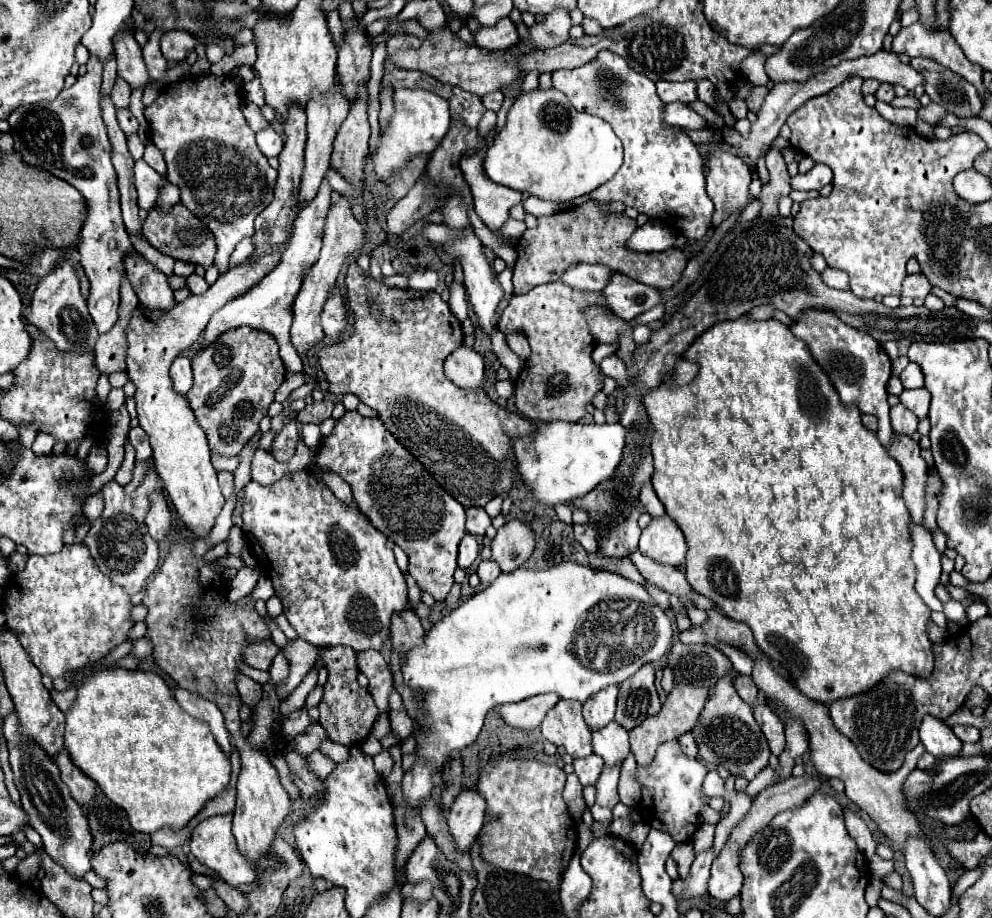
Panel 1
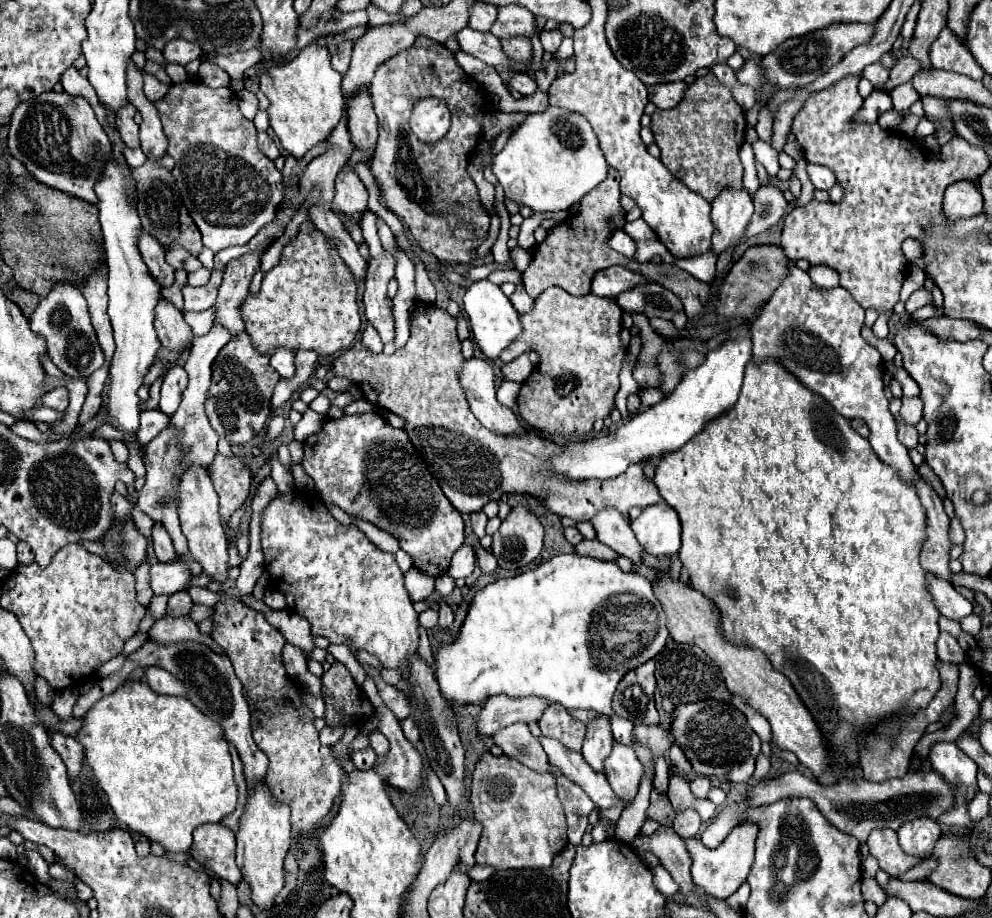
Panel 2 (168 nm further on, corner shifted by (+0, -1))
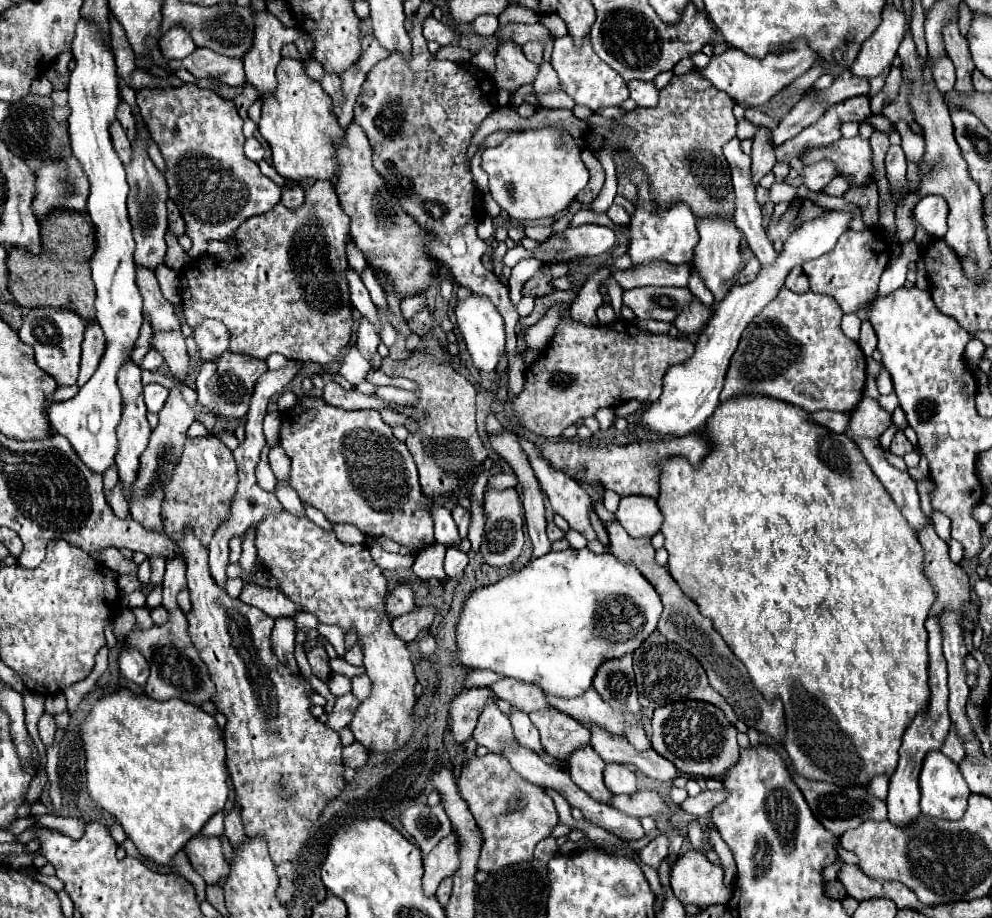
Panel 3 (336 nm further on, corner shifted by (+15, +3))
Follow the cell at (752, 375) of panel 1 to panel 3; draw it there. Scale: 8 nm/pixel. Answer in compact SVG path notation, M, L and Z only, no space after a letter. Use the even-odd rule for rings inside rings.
M739 395L739 397L733 397L729 401L723 401L717 409L715 409L715 415L707 421L705 429L699 433L707 443L709 443L709 453L701 459L699 465L691 465L685 457L677 455L677 457L665 457L659 461L659 497L657 497L657 503L659 503L659 509L665 517L663 525L661 525L661 533L665 535L665 549L669 553L669 571L673 575L673 579L679 583L681 591L695 601L695 605L699 607L699 613L713 619L713 627L715 631L723 637L723 641L729 645L729 649L733 651L733 655L747 667L755 687L765 695L765 699L773 699L775 695L781 697L783 701L783 707L785 707L785 725L787 725L787 735L783 739L783 745L791 757L791 763L795 767L795 771L805 777L805 779L811 779L811 781L827 781L827 783L837 783L841 787L855 787L855 785L867 785L875 775L881 775L881 773L889 773L893 775L895 767L897 767L897 751L901 747L901 737L905 733L905 729L909 727L909 723L913 721L913 717L923 711L927 707L927 701L929 701L929 685L927 685L927 631L925 631L925 619L929 615L929 607L931 603L935 601L935 591L933 587L929 587L929 581L925 579L925 575L921 575L921 559L923 559L923 547L917 539L917 533L909 527L907 519L903 519L899 507L893 503L893 499L887 495L885 487L881 485L881 481L873 475L871 467L865 463L865 457L861 455L859 447L847 437L847 435L839 435L839 433L833 433L825 427L821 427L819 423L813 423L809 419L809 413L801 407L793 407L791 403L785 403L781 399L773 399L773 397L765 397L765 395Z

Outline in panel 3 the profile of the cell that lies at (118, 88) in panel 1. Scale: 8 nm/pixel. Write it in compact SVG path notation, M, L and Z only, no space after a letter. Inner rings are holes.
M115 121L115 123L109 127L109 133L111 133L111 141L113 141L113 147L115 147L119 159L127 165L129 159L131 159L131 143L129 143L129 139L127 139L127 133L123 131L123 127L121 127L119 121Z

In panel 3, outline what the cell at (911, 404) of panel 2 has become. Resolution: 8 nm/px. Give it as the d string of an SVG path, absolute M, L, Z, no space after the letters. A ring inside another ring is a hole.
M863 397L857 411L851 413L851 425L847 437L881 437L881 433L891 425L891 415L873 399Z

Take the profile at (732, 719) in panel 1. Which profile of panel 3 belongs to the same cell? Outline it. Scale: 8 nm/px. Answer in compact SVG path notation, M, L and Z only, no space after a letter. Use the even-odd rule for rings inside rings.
M677 701L655 709L653 713L653 749L669 759L681 773L719 779L739 761L737 729L725 717L725 713L705 701Z

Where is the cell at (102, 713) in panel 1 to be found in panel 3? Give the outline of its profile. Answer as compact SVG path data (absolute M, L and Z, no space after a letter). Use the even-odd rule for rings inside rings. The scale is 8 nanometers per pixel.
M119 689L115 693L109 693L109 695L103 695L95 707L91 709L91 713L87 715L87 719L79 725L79 735L81 735L81 741L83 741L83 751L85 751L85 757L87 757L87 763L85 763L85 769L87 769L87 789L89 789L89 795L93 797L93 801L103 809L107 811L111 817L115 817L121 827L125 829L127 837L135 843L135 847L141 851L141 855L145 855L147 859L159 863L159 865L165 865L179 849L183 849L183 845L193 837L197 835L203 825L209 821L211 815L215 815L217 811L221 811L225 807L225 801L227 801L227 795L229 795L229 789L227 789L227 773L225 773L225 745L221 741L221 729L215 721L215 717L211 717L209 713L205 713L203 709L199 707L193 707L191 703L185 703L181 699L167 699L167 701L155 701L151 699L149 695L137 695L129 689Z

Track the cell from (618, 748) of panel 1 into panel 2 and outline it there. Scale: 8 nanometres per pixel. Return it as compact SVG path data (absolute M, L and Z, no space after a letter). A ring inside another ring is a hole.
M614 743L612 753L606 759L606 777L614 793L624 801L632 801L640 787L642 775L644 767L636 753L622 743Z

